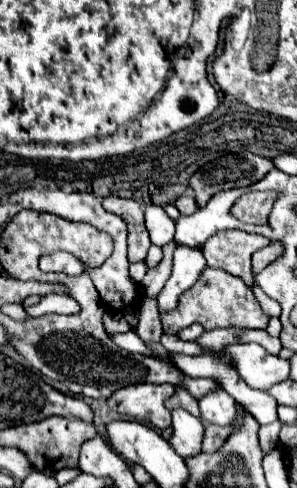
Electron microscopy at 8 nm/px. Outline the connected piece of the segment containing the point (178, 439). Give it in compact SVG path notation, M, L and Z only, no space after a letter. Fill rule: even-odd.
M176 408L172 410L172 426L174 436L170 438L170 444L180 452L184 458L198 456L202 452L202 438L204 438L204 424L198 416L190 414L188 410Z

